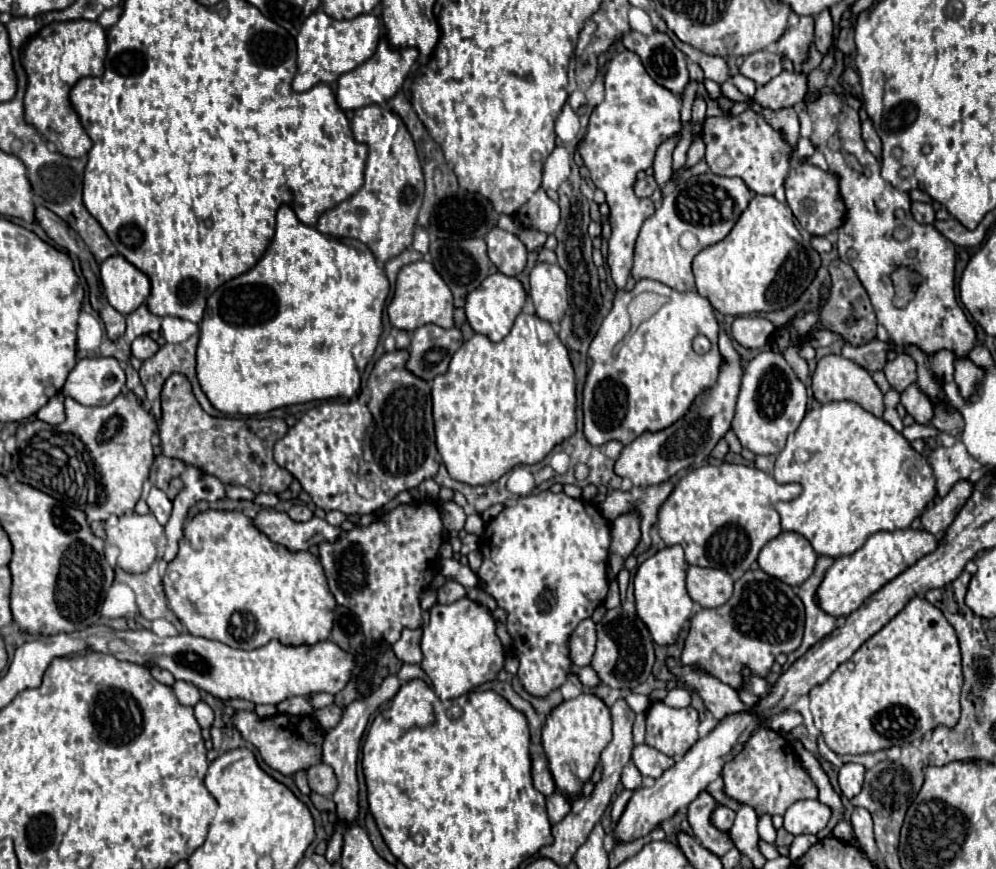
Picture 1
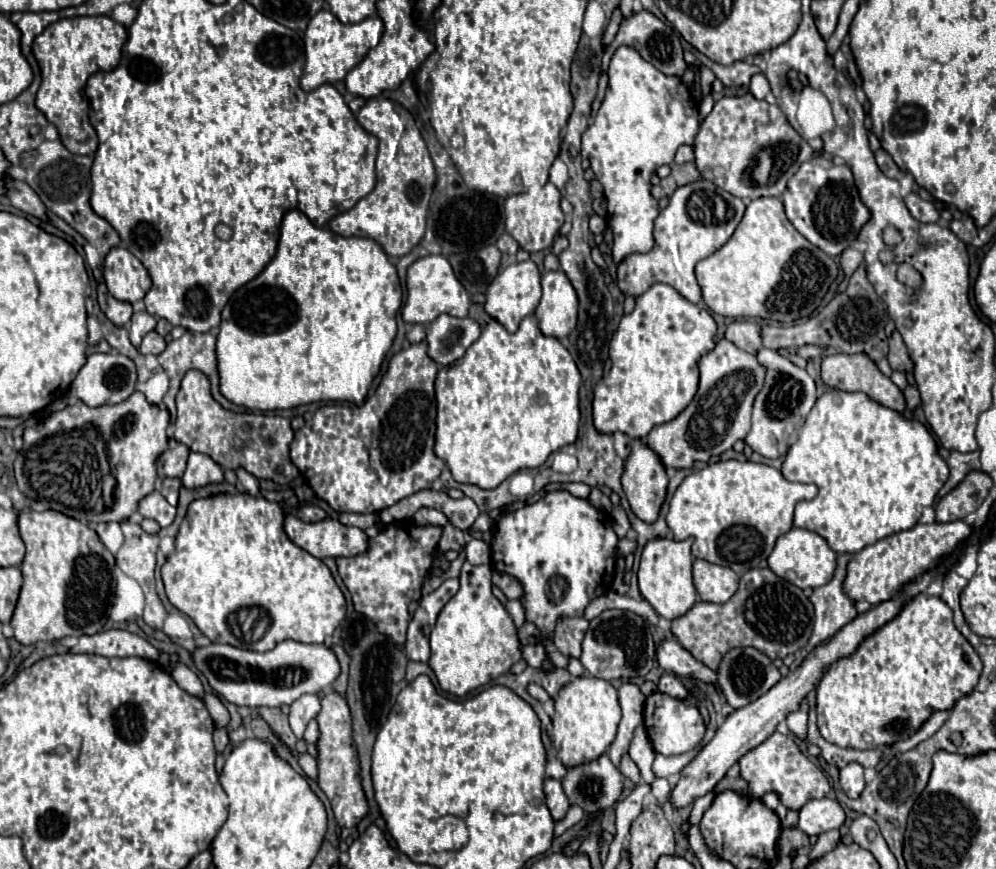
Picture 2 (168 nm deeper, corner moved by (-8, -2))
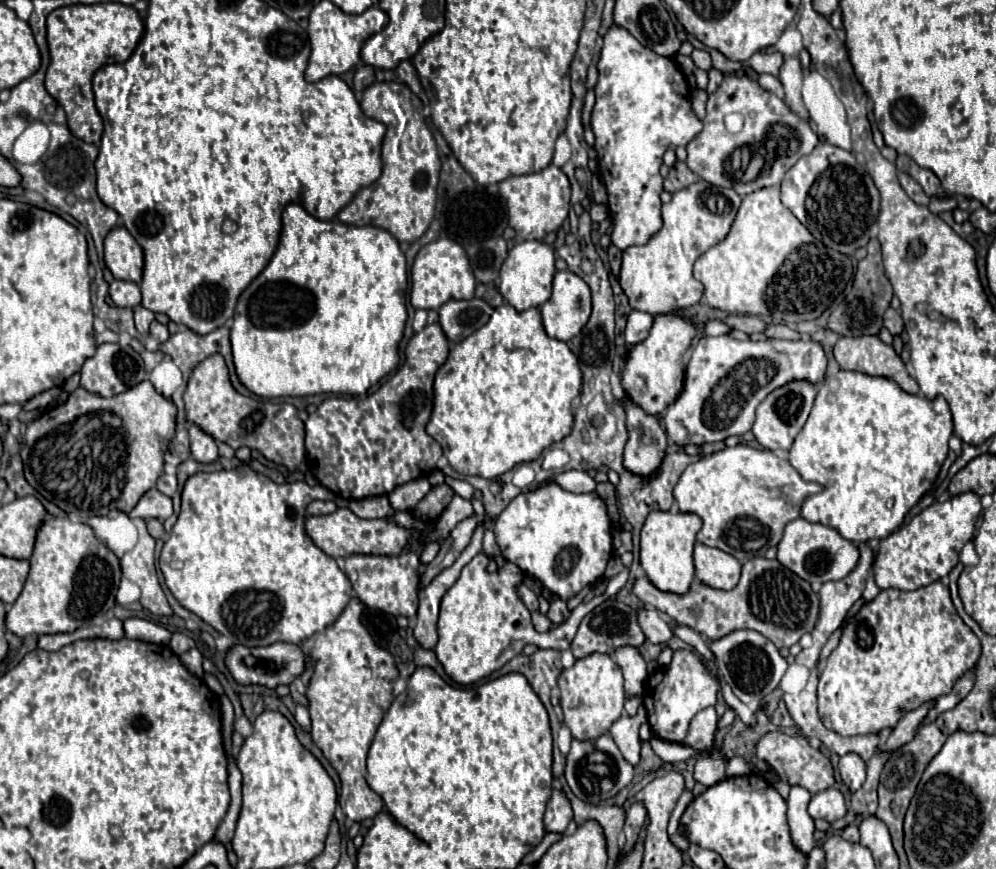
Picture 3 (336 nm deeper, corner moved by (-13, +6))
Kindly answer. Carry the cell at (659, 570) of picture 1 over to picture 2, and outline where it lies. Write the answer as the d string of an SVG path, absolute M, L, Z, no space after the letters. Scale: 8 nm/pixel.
M654 538L644 546L640 556L640 568L638 568L640 592L652 604L652 608L666 620L674 620L686 614L696 602L696 588L692 584L694 558L690 554L690 546L692 546L690 538L682 542L670 538Z

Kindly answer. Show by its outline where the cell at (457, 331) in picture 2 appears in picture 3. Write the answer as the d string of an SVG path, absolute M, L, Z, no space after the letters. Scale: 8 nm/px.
M479 298L449 300L439 308L439 324L449 342L457 344L487 324L493 308Z

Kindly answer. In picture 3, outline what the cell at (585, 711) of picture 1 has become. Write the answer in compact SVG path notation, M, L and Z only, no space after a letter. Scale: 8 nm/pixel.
M591 654L577 660L573 668L561 672L557 684L561 688L561 708L565 716L563 724L571 730L575 740L597 740L599 736L607 734L611 724L623 714L623 674L607 654Z

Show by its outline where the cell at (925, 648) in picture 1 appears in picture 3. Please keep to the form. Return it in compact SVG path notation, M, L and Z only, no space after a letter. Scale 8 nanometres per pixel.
M933 582L913 592L881 590L873 602L861 606L855 622L845 626L839 646L831 652L819 674L817 696L821 722L841 736L879 734L883 728L895 728L907 712L949 694L953 684L977 666L979 656L979 638L955 612L947 586Z

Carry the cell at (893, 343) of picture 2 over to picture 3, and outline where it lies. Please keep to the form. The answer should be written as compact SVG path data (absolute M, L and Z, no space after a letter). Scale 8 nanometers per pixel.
M887 308L883 320L885 320L885 328L887 328L893 336L899 336L899 334L903 332L903 328L905 328L901 314L899 314L897 310L893 310L893 308Z

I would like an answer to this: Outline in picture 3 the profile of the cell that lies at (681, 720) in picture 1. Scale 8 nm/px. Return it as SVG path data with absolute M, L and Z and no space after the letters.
M689 650L673 652L671 666L653 672L643 692L643 704L647 708L647 720L653 734L665 742L683 744L693 716L707 706L715 706L717 692L719 692L717 678L703 666L697 654Z

